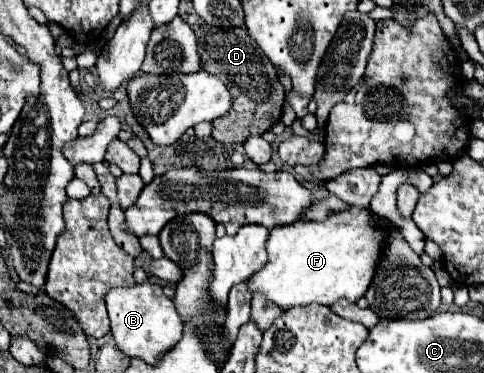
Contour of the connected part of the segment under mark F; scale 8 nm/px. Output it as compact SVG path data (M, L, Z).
M350 208L324 222L290 224L290 228L270 230L266 250L268 262L246 280L250 294L262 294L282 310L294 306L332 306L346 298L356 302L366 294L384 244L384 230L372 222L368 208Z

